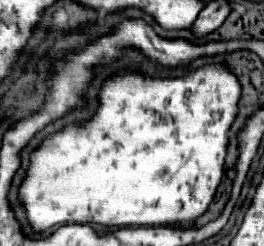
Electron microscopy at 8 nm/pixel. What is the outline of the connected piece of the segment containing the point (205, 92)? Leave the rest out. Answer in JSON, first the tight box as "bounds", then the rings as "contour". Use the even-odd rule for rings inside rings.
{"bounds":[20,64,240,230],"contour":[[[208,64],[198,70],[188,70],[179,76],[146,76],[143,74],[124,74],[104,82],[100,92],[100,108],[96,116],[80,126],[70,124],[64,130],[48,136],[40,148],[32,152],[30,170],[20,186],[20,200],[28,212],[28,220],[34,228],[44,230],[56,224],[102,224],[102,226],[166,226],[166,224],[180,224],[186,220],[194,220],[206,212],[210,202],[214,200],[216,188],[222,178],[222,164],[228,146],[228,128],[236,118],[238,100],[240,100],[240,82],[222,64]]]}

